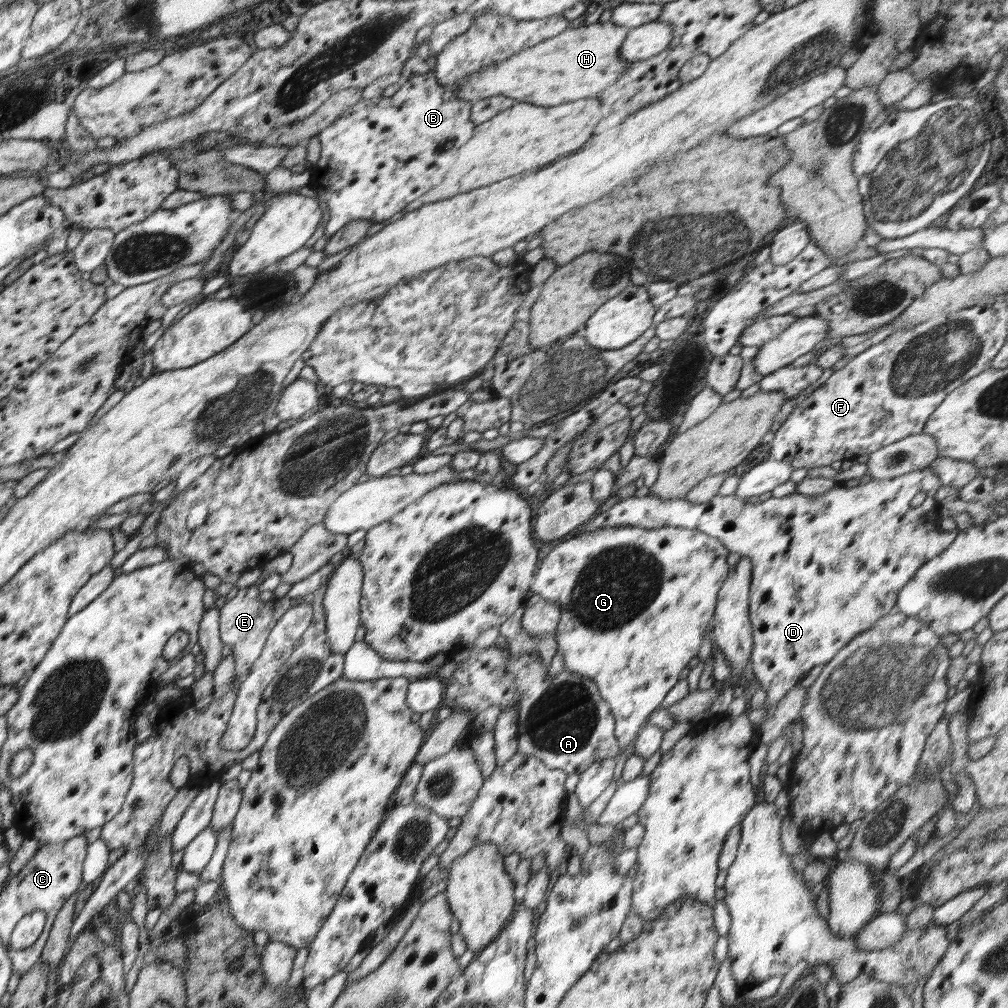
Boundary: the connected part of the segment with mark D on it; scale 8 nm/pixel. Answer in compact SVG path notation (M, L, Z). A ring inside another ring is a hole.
M930 467L923 468L922 470L915 470L914 472L909 472L908 474L903 474L902 476L896 477L896 478L889 478L889 479L871 479L868 483L866 484L860 484L855 487L847 488L843 485L835 486L832 490L829 490L828 492L825 492L824 494L820 495L810 495L806 496L804 494L788 494L786 496L783 496L782 498L774 498L770 497L766 501L758 501L758 504L756 504L756 538L754 538L754 503L748 503L745 501L741 501L738 497L735 495L730 495L730 496L720 496L716 495L714 498L711 498L708 503L691 503L688 499L686 498L675 498L674 500L662 500L659 496L654 496L653 494L648 494L644 497L628 497L626 500L619 501L616 503L614 506L612 506L609 510L606 510L604 513L598 514L598 516L593 517L590 521L588 521L584 526L582 526L579 530L575 531L575 534L582 533L582 532L591 532L591 530L596 530L596 529L614 529L616 527L620 526L638 526L638 527L643 527L646 529L658 529L659 527L664 527L664 526L672 526L672 527L681 527L681 528L688 528L692 530L699 530L700 532L703 532L704 534L708 534L714 538L718 538L722 544L729 549L731 553L737 552L740 554L742 557L748 557L752 561L752 566L753 566L753 571L752 571L752 578L751 578L751 587L750 587L750 596L749 596L749 604L750 604L750 620L752 620L751 624L751 633L752 633L752 640L753 640L753 647L751 650L751 657L749 660L752 662L751 667L752 670L755 674L755 678L757 679L757 682L759 683L760 688L764 689L767 692L766 700L765 700L765 706L764 708L767 710L766 716L768 714L768 710L780 701L781 698L784 698L786 693L789 690L792 690L794 686L799 685L800 677L807 673L811 668L814 668L814 666L818 666L818 664L826 664L827 662L830 662L831 658L834 658L836 654L838 654L839 650L842 650L844 646L846 646L846 643L850 642L853 640L853 638L857 638L857 636L861 633L864 632L865 630L868 630L871 626L874 626L883 616L886 616L887 614L890 614L893 612L895 608L895 604L898 598L898 592L906 586L906 583L916 574L916 571L925 563L928 562L930 559L933 559L934 557L937 557L938 554L940 554L943 550L946 550L951 544L952 541L958 536L958 533L960 530L956 531L950 531L950 533L946 533L946 530L941 530L939 529L938 526L938 512L939 512L939 502L938 498L934 498L934 494L936 494L936 491L938 488L940 488L941 482L939 481L938 475L934 474L934 471ZM918 492L926 492L926 498L924 502L920 506L912 507L910 505L910 502L912 502L912 498L918 494Z

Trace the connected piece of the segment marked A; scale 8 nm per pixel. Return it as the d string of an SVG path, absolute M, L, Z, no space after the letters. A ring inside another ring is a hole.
M497 645L487 648L472 648L470 656L457 664L452 675L444 679L444 696L442 706L454 710L471 710L474 715L480 714L491 706L507 708L515 704L518 711L518 748L517 752L533 755L542 760L550 769L559 769L569 774L580 774L594 762L606 758L617 759L618 744L614 736L615 718L611 706L599 695L596 683L578 673L569 673L563 669L558 678L550 679L547 666L541 656L534 653L513 657L509 648L502 649Z

